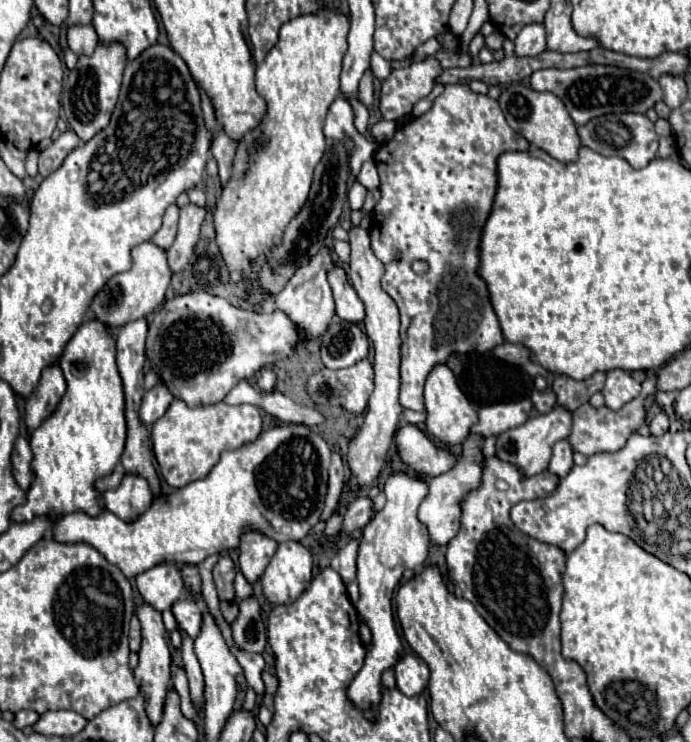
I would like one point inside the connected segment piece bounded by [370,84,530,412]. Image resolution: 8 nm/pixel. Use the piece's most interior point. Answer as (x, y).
(438, 179)

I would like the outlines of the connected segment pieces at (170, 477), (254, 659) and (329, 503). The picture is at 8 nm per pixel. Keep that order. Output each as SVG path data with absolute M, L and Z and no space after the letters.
M174 400L166 414L152 424L150 438L153 451L160 464L162 478L182 488L194 480L202 480L218 464L220 454L226 450L238 450L248 442L254 442L262 432L262 414L252 404L228 406L216 402L212 406L190 408L184 400Z
M232 650L232 652L234 652L234 656L238 658L238 662L242 664L244 676L246 676L248 684L252 684L254 692L256 692L258 696L262 696L262 694L264 694L264 682L262 682L262 678L260 678L260 672L262 672L262 668L264 668L264 658L262 658L260 654L238 654L238 650Z
M334 452L332 454L332 464L330 464L330 470L328 470L328 494L326 494L324 510L322 510L322 516L320 516L322 522L326 522L332 516L332 512L334 512L338 500L340 500L344 482L346 482L346 474L344 474L342 458L340 458L340 454Z

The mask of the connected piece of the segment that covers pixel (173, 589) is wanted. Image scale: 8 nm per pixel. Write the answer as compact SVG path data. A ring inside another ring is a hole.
M158 564L136 576L136 588L148 606L164 612L182 598L184 582L176 564Z

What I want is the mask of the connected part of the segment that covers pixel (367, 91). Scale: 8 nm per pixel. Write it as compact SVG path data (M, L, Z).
M366 70L364 76L362 76L362 80L360 80L360 90L358 90L360 102L362 102L364 106L368 106L368 108L370 108L372 102L374 102L374 98L372 98L372 80L374 80L372 70Z

